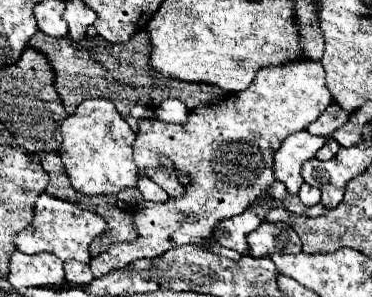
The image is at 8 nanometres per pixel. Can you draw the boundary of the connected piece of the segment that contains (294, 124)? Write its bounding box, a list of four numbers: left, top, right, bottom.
[90,59,332,277]

